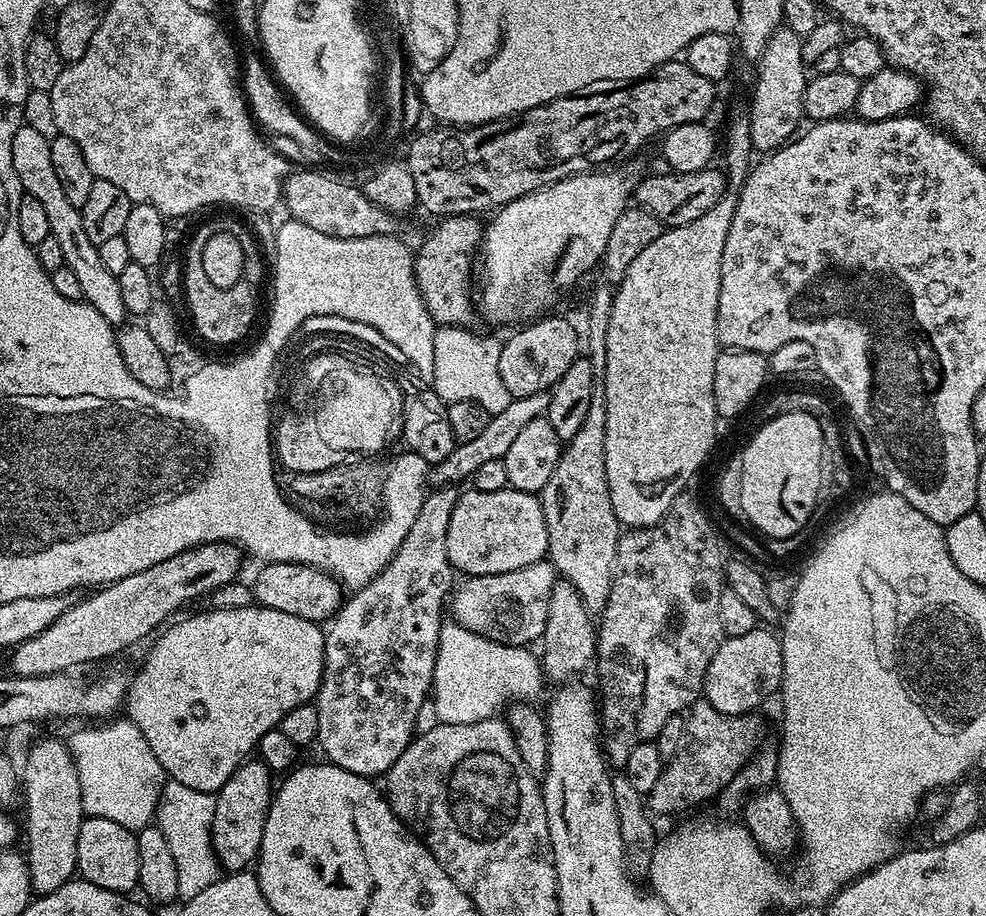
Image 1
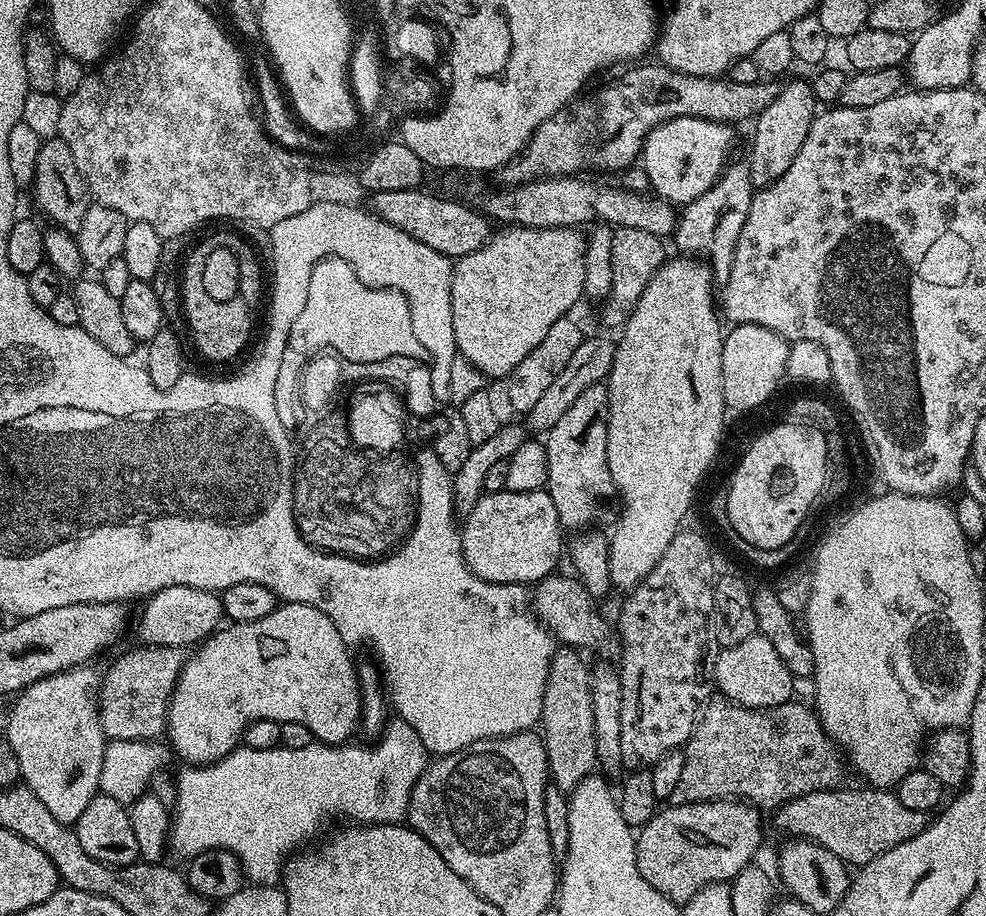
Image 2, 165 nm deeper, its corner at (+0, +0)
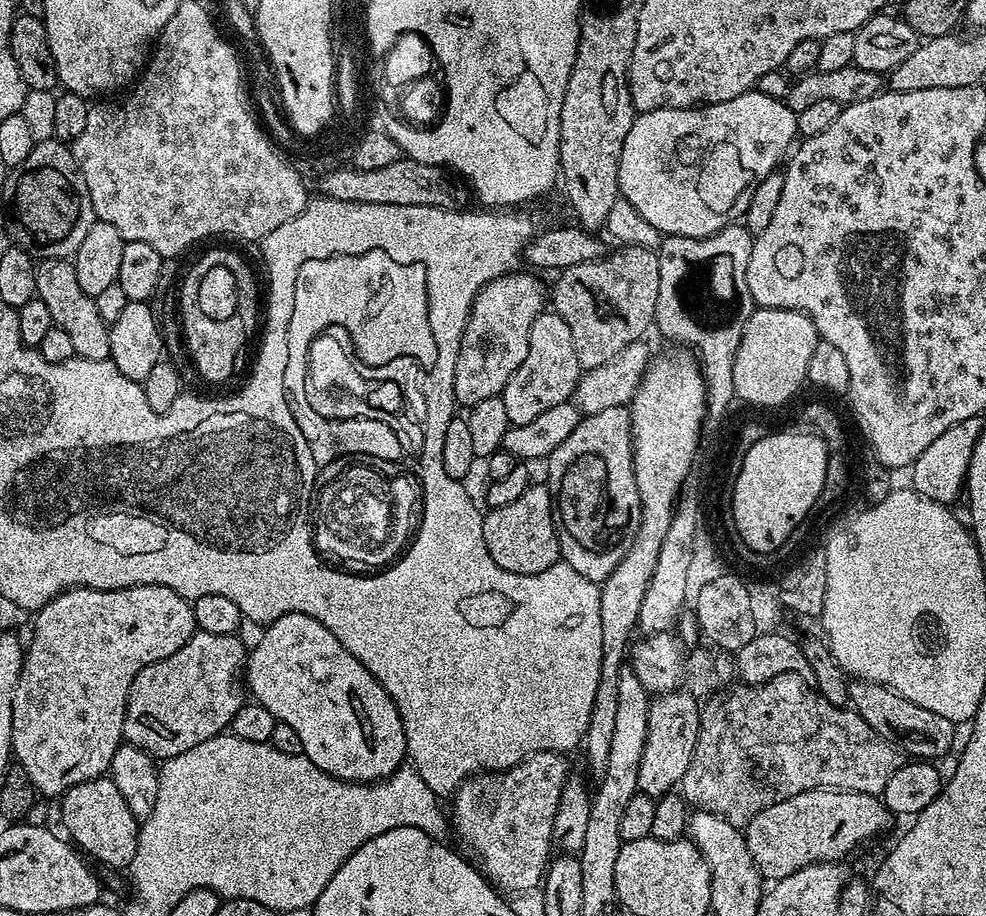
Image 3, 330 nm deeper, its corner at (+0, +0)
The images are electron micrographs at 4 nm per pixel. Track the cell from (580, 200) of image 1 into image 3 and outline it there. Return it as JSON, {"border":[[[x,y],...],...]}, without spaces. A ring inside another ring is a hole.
{"border":[[[517,270],[484,285],[474,298],[460,339],[458,362],[454,366],[454,394],[457,405],[471,406],[482,398],[501,395],[514,370],[522,366],[530,346],[530,326],[546,308],[546,292],[531,271]]]}

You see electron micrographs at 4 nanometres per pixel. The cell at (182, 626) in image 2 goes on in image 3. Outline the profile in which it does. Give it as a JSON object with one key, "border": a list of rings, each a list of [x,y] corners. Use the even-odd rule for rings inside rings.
{"border":[[[143,584],[130,586],[118,590],[94,590],[93,588],[67,588],[59,592],[53,600],[46,602],[34,616],[32,624],[32,641],[27,641],[24,654],[24,665],[12,695],[12,754],[15,763],[26,770],[30,782],[41,797],[53,796],[59,798],[69,792],[74,786],[82,782],[90,782],[94,778],[105,775],[124,740],[124,719],[126,718],[126,702],[130,698],[130,686],[138,674],[146,666],[158,662],[162,658],[170,658],[174,650],[182,650],[191,636],[195,636],[198,629],[196,619],[192,613],[192,604],[184,600],[174,590],[157,584]]]}

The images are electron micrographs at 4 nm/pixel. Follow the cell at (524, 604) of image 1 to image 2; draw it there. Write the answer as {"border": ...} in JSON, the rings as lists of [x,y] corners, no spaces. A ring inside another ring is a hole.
{"border":[[[553,574],[541,580],[534,588],[534,615],[561,645],[571,646],[577,650],[597,648],[601,657],[612,658],[618,652],[618,636],[608,629],[606,621],[600,617],[594,598],[584,588],[579,580],[571,575]]]}

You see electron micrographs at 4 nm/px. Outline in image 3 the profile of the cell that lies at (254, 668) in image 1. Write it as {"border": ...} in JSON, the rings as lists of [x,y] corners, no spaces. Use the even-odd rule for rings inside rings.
{"border":[[[287,612],[282,618],[272,621],[261,632],[264,633],[261,634],[260,641],[253,648],[251,645],[246,656],[247,691],[255,703],[266,706],[266,710],[270,710],[270,714],[274,714],[277,722],[293,728],[302,742],[303,756],[307,760],[314,762],[314,766],[318,766],[318,770],[339,780],[348,780],[351,784],[371,784],[378,780],[384,780],[402,767],[408,754],[408,747],[406,746],[406,734],[402,730],[402,718],[398,714],[398,706],[394,706],[394,702],[386,694],[384,687],[374,678],[374,674],[370,674],[370,670],[366,670],[366,666],[362,666],[362,662],[358,662],[358,658],[354,658],[354,654],[347,652],[342,646],[342,642],[338,642],[338,638],[334,638],[334,634],[330,634],[330,630],[326,630],[326,626],[322,626],[322,622],[318,622],[318,618],[310,618],[310,614],[301,612]]]}

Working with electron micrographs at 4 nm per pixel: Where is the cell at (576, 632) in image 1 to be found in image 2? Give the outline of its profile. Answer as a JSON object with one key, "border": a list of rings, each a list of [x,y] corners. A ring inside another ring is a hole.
{"border":[[[571,646],[561,647],[553,652],[552,661],[548,667],[546,690],[542,694],[542,714],[539,727],[544,728],[542,739],[544,749],[548,755],[548,775],[551,785],[566,794],[571,794],[587,776],[593,775],[597,767],[596,751],[594,750],[594,716],[592,702],[592,678],[589,665],[584,665],[584,660],[579,651]]]}

